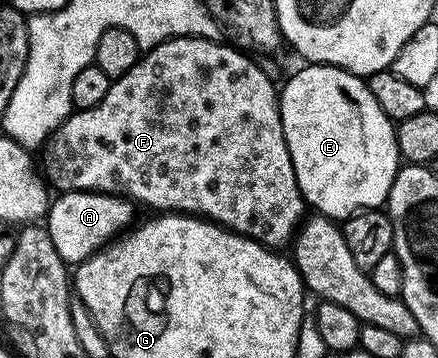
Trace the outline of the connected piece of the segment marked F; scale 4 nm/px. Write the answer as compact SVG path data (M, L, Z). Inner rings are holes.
M180 36L163 42L158 48L148 49L137 64L131 66L131 70L127 70L127 74L110 83L107 94L103 94L103 102L74 111L51 133L43 145L43 151L40 153L42 156L39 156L40 171L54 189L57 187L58 193L111 192L114 196L126 197L138 205L146 204L149 208L157 208L153 210L161 214L200 216L229 229L230 232L237 232L240 236L250 236L266 248L284 249L284 244L286 247L292 241L306 219L307 205L299 190L299 182L295 178L295 166L287 150L281 125L278 89L276 87L273 89L268 74L255 61L248 60L245 56L248 55L238 50L232 43L204 40L198 36Z

